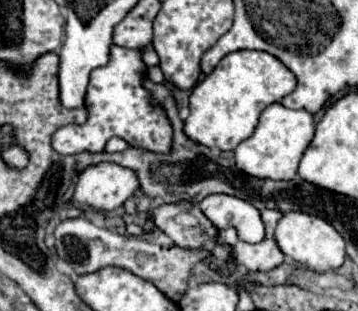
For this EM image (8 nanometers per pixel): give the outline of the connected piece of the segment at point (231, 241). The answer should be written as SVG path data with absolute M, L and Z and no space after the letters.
M262 209L262 221L266 225L266 239L258 245L250 245L238 239L234 229L220 231L220 243L230 245L236 253L236 265L244 267L246 271L270 271L278 267L284 261L284 253L274 243L274 227L280 219L280 211L274 209Z

